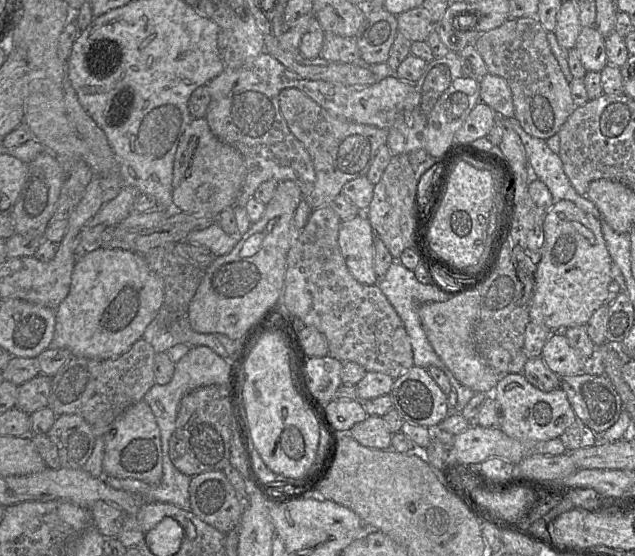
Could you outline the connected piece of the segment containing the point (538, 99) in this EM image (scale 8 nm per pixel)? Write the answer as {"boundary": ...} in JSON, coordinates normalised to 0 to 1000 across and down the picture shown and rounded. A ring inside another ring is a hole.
{"boundary":[[[822,31],[800,34],[746,76],[746,86],[761,106],[769,131],[792,140],[800,151],[809,210],[833,243],[857,252],[877,241],[907,194],[898,151],[869,97],[860,65],[861,56],[846,31]]]}

